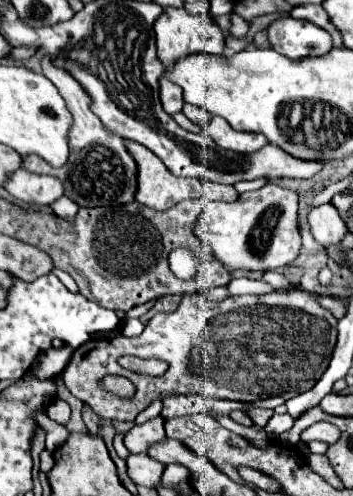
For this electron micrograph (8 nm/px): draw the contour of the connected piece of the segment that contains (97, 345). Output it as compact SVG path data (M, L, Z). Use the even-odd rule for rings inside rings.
M303 289L227 297L221 303L211 303L199 293L183 295L175 311L157 313L139 337L91 339L75 349L63 371L63 383L101 419L109 421L135 421L147 405L169 395L205 395L245 403L273 395L291 399L309 391L321 379L335 349L337 319L329 309L321 307L319 297L321 295ZM123 355L161 359L167 361L169 369L161 377L137 375L119 365L119 357ZM103 375L129 377L137 385L135 399L125 401L107 395L107 391L97 385Z

